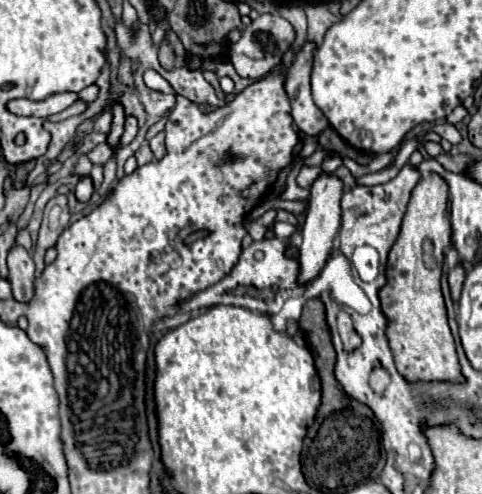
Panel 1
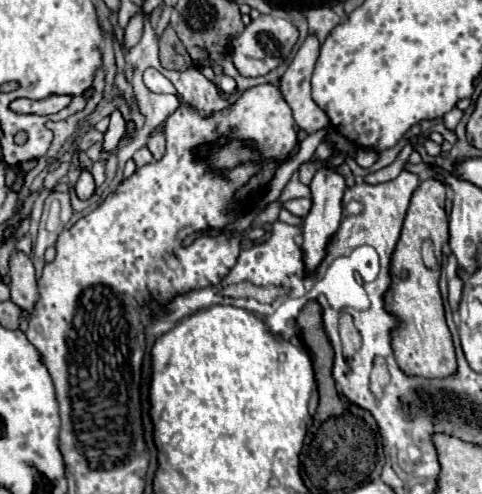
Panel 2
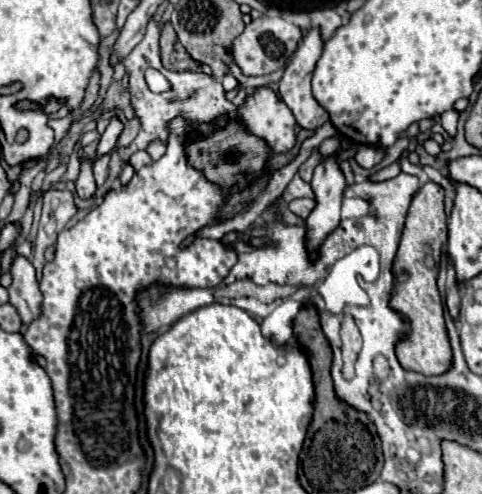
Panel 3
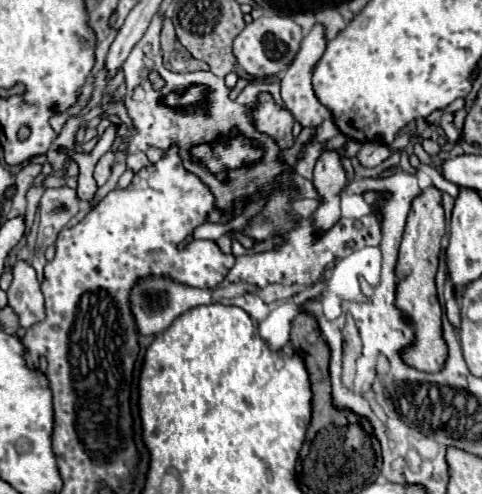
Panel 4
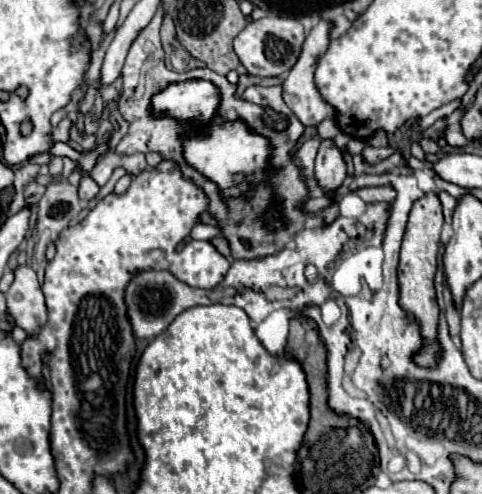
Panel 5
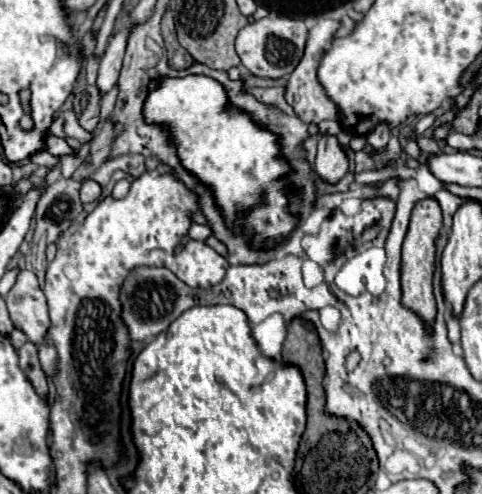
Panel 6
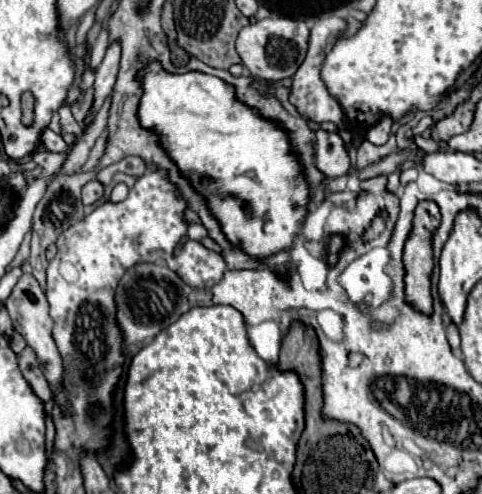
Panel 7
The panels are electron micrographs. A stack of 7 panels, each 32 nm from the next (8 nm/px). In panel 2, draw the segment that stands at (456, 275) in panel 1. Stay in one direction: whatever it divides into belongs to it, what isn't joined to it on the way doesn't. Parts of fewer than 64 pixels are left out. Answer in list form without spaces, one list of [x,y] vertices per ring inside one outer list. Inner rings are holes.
[[[454,276],[454,278],[448,282],[448,304],[450,304],[452,312],[458,312],[460,298],[462,298],[462,278]]]

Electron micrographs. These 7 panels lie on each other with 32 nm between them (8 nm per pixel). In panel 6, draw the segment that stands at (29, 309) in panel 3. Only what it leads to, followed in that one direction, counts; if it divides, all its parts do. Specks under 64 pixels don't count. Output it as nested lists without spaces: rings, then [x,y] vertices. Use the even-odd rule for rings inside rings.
[[[20,270],[20,276],[14,284],[14,288],[8,292],[6,296],[6,306],[8,306],[8,312],[10,312],[10,318],[14,322],[14,328],[22,330],[28,338],[28,342],[32,342],[36,348],[38,348],[38,356],[40,356],[40,364],[42,364],[42,370],[46,372],[48,378],[56,376],[56,348],[54,344],[50,344],[46,340],[46,332],[50,328],[50,318],[48,318],[48,304],[46,304],[46,298],[44,298],[44,292],[42,288],[38,286],[38,280],[36,276],[30,272],[30,270]]]

